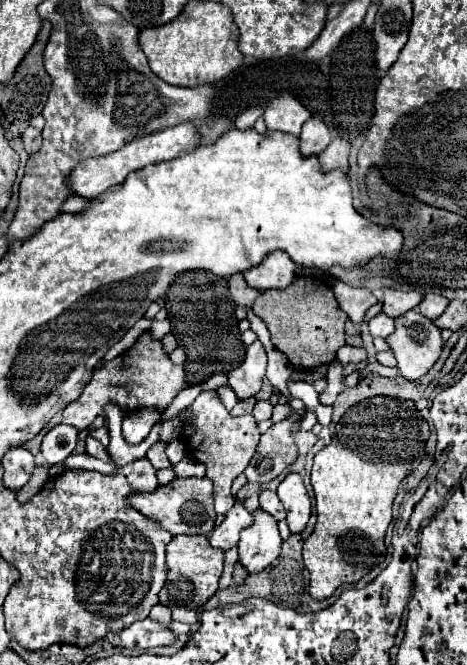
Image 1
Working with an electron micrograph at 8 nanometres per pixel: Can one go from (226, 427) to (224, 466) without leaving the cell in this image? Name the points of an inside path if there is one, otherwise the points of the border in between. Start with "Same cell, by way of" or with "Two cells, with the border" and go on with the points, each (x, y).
Same cell, by way of (225, 447)

